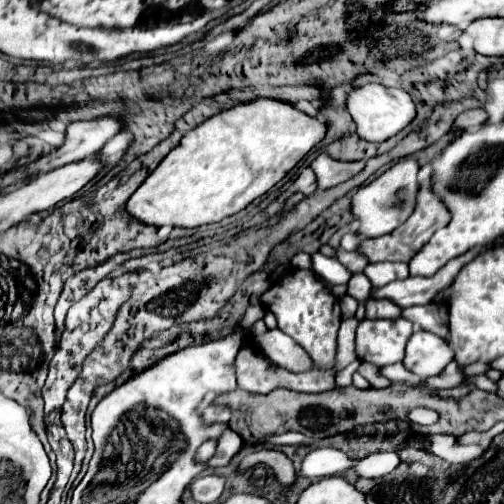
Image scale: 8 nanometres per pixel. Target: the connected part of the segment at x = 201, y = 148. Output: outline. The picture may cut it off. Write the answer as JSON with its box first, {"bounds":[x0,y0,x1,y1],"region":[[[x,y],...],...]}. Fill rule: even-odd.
{"bounds":[126,98,328,228],"region":[[[254,98],[250,102],[238,104],[230,110],[224,110],[204,124],[188,132],[180,144],[158,164],[158,168],[144,180],[144,184],[132,194],[126,202],[126,210],[140,222],[150,226],[184,226],[196,228],[204,224],[220,222],[256,198],[268,194],[292,168],[300,164],[300,160],[320,142],[326,138],[328,122],[320,120],[318,116],[310,116],[298,110],[294,104],[276,100],[276,98]]]}

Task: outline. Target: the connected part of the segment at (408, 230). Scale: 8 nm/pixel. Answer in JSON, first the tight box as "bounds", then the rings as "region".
{"bounds":[358,176,450,262],"region":[[[430,176],[424,182],[420,182],[420,190],[418,190],[418,196],[416,196],[416,206],[414,206],[414,212],[410,214],[410,218],[402,226],[398,226],[394,232],[390,232],[390,234],[364,240],[360,244],[360,248],[358,248],[358,252],[362,252],[370,262],[384,262],[384,260],[410,262],[420,252],[420,248],[424,244],[428,244],[432,234],[438,228],[442,228],[446,222],[450,222],[450,210],[440,200],[440,196],[436,192],[432,192],[432,190],[434,190],[434,180]]]}

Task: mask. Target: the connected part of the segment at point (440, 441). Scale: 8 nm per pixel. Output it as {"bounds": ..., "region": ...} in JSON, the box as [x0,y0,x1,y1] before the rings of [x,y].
{"bounds":[426,434,484,464],"region":[[[434,434],[428,438],[426,442],[428,452],[436,454],[438,458],[446,460],[448,464],[466,464],[470,460],[476,460],[478,456],[482,456],[484,446],[478,444],[460,444],[458,436],[450,436],[450,434]]]}

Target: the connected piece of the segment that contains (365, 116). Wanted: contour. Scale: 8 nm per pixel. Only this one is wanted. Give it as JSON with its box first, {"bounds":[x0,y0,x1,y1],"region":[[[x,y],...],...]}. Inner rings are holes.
{"bounds":[348,82,416,142],"region":[[[372,82],[356,88],[348,98],[348,112],[356,122],[356,132],[368,142],[384,142],[398,132],[402,132],[416,118],[416,104],[406,90],[388,88],[384,84]]]}

